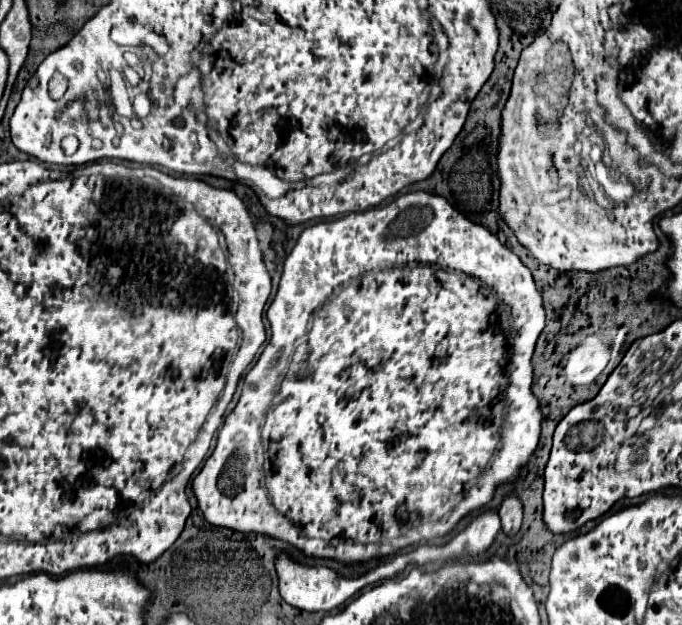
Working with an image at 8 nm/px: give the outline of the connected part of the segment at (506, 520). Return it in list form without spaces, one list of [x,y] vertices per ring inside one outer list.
[[[513,495],[503,499],[503,505],[499,509],[499,517],[501,517],[501,529],[505,535],[513,537],[517,535],[519,527],[521,527],[521,519],[523,519],[523,507],[521,501]]]

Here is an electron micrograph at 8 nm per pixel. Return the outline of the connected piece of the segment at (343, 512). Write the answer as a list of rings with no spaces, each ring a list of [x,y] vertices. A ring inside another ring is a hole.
[[[411,191],[411,193],[405,193],[405,195],[397,197],[397,199],[393,199],[393,201],[387,203],[387,205],[371,207],[371,209],[367,209],[367,211],[363,211],[363,213],[349,213],[349,215],[345,215],[345,217],[339,217],[339,219],[333,219],[333,221],[315,223],[315,225],[307,227],[307,229],[299,235],[295,247],[291,249],[291,253],[287,255],[287,259],[285,259],[285,263],[283,263],[283,275],[281,275],[281,281],[279,281],[277,295],[275,295],[275,299],[273,299],[273,303],[271,303],[271,307],[269,307],[269,311],[267,311],[267,319],[269,319],[269,323],[271,323],[271,341],[269,341],[269,345],[263,349],[263,353],[261,353],[259,361],[255,363],[255,367],[245,375],[243,393],[241,393],[241,397],[239,397],[239,403],[237,403],[237,407],[225,417],[225,421],[223,421],[223,425],[221,425],[221,429],[219,429],[219,437],[217,437],[215,451],[211,453],[211,457],[205,461],[203,469],[201,469],[201,471],[195,475],[195,479],[193,479],[193,495],[197,497],[197,503],[199,503],[199,509],[201,509],[203,517],[205,517],[205,521],[211,523],[211,525],[227,527],[227,529],[241,531],[241,533],[261,533],[261,535],[269,535],[269,537],[273,537],[273,539],[281,539],[281,541],[293,545],[293,547],[295,547],[299,553],[303,553],[305,557],[321,557],[321,559],[333,559],[333,561],[343,563],[343,565],[355,565],[355,563],[371,561],[371,559],[375,559],[375,557],[393,555],[393,553],[397,553],[397,551],[401,551],[401,549],[405,549],[405,547],[430,542],[430,539],[445,537],[447,533],[451,533],[451,531],[457,527],[457,523],[459,523],[465,515],[469,515],[471,511],[477,511],[477,509],[485,507],[485,505],[493,499],[495,491],[497,491],[501,485],[507,485],[507,483],[517,481],[521,469],[529,463],[529,459],[533,457],[533,453],[535,453],[535,449],[537,449],[537,445],[539,445],[541,419],[543,419],[543,415],[541,415],[541,409],[539,409],[539,403],[537,403],[535,395],[531,393],[531,377],[533,377],[533,371],[531,371],[531,355],[533,355],[537,337],[539,337],[539,333],[541,333],[543,327],[545,327],[545,309],[543,309],[543,303],[541,303],[541,295],[539,295],[539,291],[537,291],[537,287],[535,287],[535,281],[533,281],[531,271],[519,261],[519,257],[517,257],[511,249],[507,249],[505,245],[501,245],[499,239],[497,239],[491,231],[487,231],[485,227],[473,223],[467,215],[463,215],[461,211],[457,211],[457,209],[455,209],[445,197],[441,197],[441,195],[427,193],[427,191]],[[339,285],[343,285],[341,291],[339,291],[333,299],[327,301],[327,297],[329,297],[329,295],[333,293],[333,289],[339,287]],[[499,299],[507,305],[507,309],[511,309],[511,331],[513,331],[511,361],[509,361],[509,343],[507,343],[507,339],[509,339],[509,335],[507,335],[509,313],[507,313],[505,305],[503,305]],[[289,351],[293,351],[293,355],[291,355],[291,361],[285,363],[285,355],[289,355]],[[261,439],[263,439],[263,449],[265,449],[265,451],[263,451],[263,457],[265,457],[265,459],[263,459],[263,473],[261,473]]]

